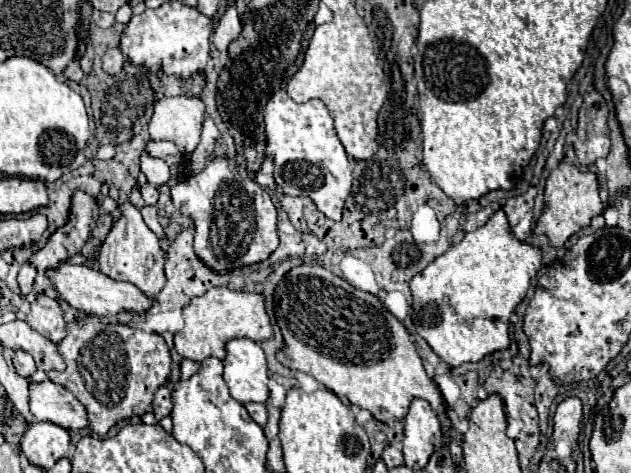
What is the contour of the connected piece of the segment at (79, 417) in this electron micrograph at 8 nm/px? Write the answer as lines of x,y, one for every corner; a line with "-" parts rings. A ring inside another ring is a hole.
51,380
29,384
29,398
37,422
59,424
67,430
83,430
89,426
83,404
67,388
53,384

